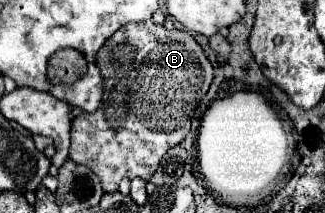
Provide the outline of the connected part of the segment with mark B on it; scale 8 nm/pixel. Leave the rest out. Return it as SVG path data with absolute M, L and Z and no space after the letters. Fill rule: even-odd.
M151 19L123 25L99 49L97 65L103 75L105 95L95 113L83 113L73 119L69 157L75 163L87 165L99 177L105 191L115 191L123 177L141 177L143 181L149 181L163 155L185 139L195 107L205 97L213 81L213 65L191 33L179 29L167 31L163 25L155 25Z

